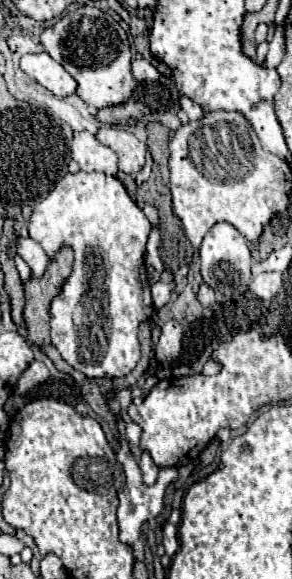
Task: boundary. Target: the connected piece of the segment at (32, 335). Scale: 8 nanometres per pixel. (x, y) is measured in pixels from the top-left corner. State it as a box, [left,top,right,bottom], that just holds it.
[23,248,73,346]

